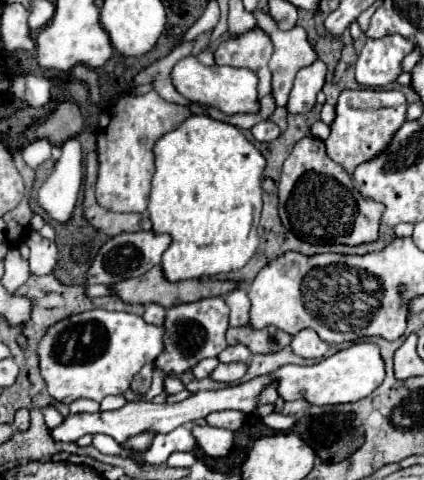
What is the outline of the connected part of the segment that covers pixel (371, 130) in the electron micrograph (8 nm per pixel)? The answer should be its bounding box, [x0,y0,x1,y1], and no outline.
[326,90,408,176]

